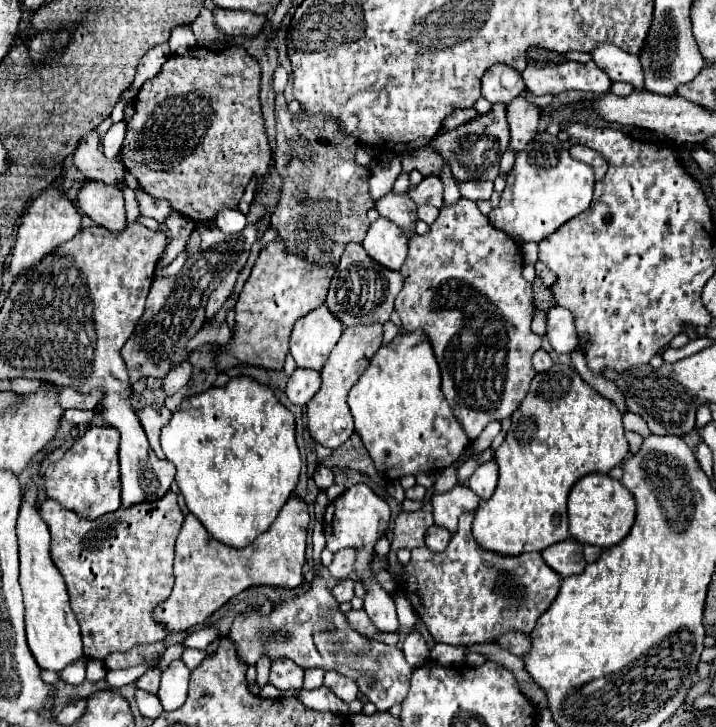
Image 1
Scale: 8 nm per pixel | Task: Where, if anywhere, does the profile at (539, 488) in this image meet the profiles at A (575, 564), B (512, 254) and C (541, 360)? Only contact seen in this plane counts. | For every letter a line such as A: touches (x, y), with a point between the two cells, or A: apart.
A: touches (555, 543)
B: touches (525, 396)
C: touches (547, 370)

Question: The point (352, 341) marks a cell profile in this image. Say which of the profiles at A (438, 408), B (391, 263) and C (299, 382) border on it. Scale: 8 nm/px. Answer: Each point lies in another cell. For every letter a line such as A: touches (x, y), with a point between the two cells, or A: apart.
A: touches (353, 385)
B: apart
C: touches (316, 391)

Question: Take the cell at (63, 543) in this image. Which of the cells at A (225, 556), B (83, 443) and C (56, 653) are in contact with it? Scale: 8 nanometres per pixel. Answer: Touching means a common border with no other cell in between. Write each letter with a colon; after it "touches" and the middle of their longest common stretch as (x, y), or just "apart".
A: touches (174, 580)
B: touches (77, 513)
C: touches (63, 581)

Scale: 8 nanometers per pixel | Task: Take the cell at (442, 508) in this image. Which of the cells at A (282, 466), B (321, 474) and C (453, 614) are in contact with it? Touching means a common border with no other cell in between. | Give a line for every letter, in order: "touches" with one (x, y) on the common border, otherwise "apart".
A: apart
B: apart
C: touches (459, 518)

